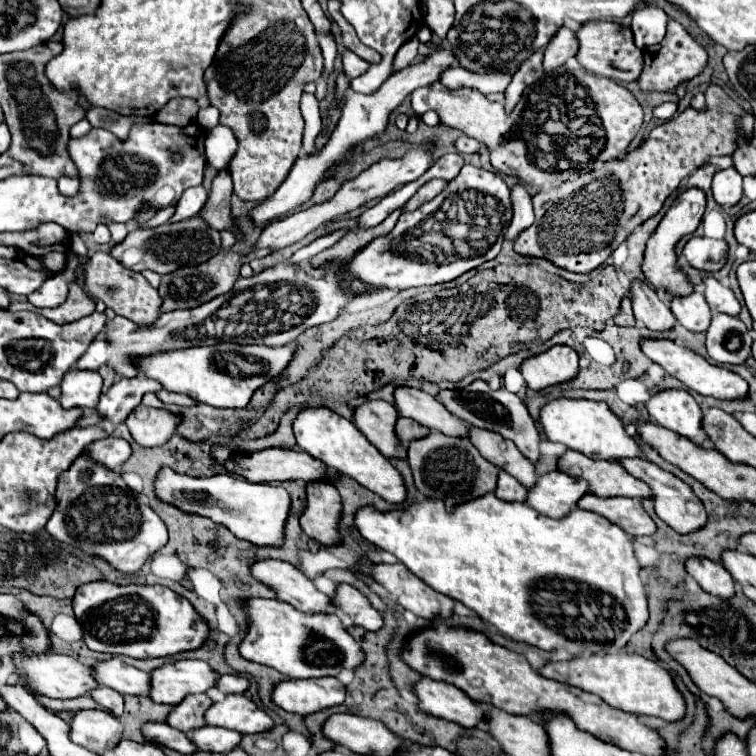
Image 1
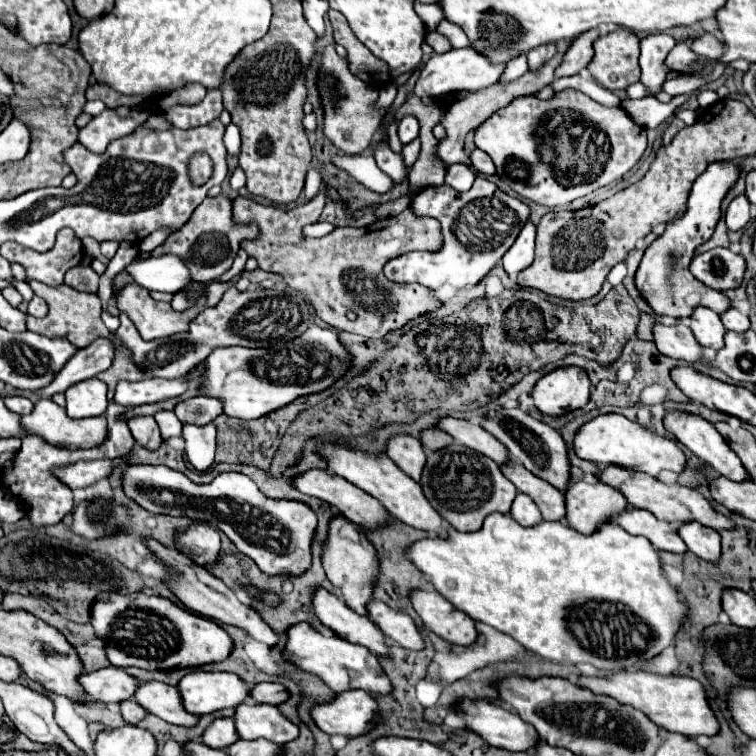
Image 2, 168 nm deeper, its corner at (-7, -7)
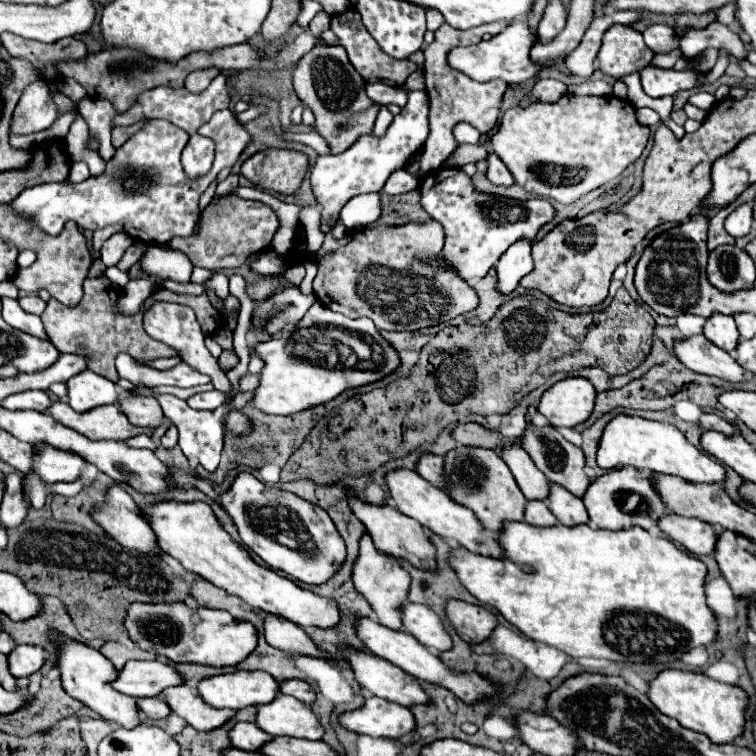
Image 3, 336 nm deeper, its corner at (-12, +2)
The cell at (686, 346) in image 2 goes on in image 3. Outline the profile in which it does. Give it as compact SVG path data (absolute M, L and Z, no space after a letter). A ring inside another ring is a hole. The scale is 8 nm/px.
M702 335L676 341L674 351L676 357L696 373L714 375L730 383L742 383L746 379L746 371L740 369L738 361L730 353L708 343L708 339L704 339Z

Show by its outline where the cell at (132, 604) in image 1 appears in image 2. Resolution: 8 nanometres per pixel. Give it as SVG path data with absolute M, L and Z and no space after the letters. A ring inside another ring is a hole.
M99 592L91 608L91 624L97 638L105 642L107 660L117 668L197 668L225 660L233 648L229 634L213 620L183 610L169 598L149 596L145 592Z

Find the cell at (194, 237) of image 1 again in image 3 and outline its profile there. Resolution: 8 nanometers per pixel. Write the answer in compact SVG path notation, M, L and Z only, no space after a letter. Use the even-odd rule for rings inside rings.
M216 195L202 213L200 233L190 237L176 237L176 241L170 241L170 245L182 251L196 267L204 267L212 271L234 269L244 265L250 255L268 249L278 227L280 227L280 219L272 207L260 201L244 201L236 195L226 195L226 197Z

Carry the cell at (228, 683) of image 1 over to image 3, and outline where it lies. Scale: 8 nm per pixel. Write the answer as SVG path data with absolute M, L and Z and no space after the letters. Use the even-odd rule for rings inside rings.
M302 679L282 681L282 683L280 683L280 691L286 693L286 695L296 697L296 699L308 703L308 705L312 705L312 703L316 701L316 693L314 693L314 689L312 689L306 681L302 681Z

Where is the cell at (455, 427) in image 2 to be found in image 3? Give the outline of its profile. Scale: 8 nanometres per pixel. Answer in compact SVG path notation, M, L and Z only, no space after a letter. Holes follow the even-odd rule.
M512 445L512 449L504 449L504 453L498 453L504 457L506 465L510 467L520 491L528 501L546 501L550 495L550 481L546 475L534 465L530 455L520 447Z

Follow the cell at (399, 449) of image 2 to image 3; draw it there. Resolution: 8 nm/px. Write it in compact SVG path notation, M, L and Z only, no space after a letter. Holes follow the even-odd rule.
M422 455L418 461L418 475L436 485L438 489L444 489L444 461L436 455Z

